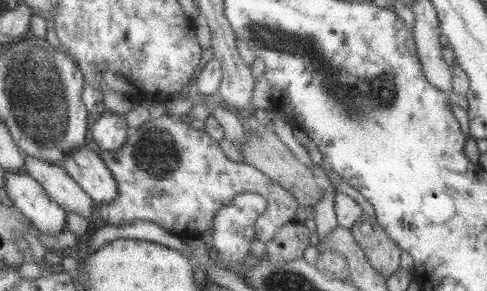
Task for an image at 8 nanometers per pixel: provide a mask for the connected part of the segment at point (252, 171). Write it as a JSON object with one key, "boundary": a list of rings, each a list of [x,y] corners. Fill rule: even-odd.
{"boundary":[[[169,113],[146,122],[139,128],[132,128],[129,140],[121,150],[112,155],[105,155],[105,162],[113,171],[119,185],[119,196],[112,203],[98,204],[98,214],[105,224],[127,224],[134,220],[149,220],[174,232],[189,232],[203,234],[214,228],[213,218],[224,206],[234,200],[238,194],[256,192],[268,198],[269,208],[257,220],[257,241],[259,248],[275,238],[275,235],[289,222],[295,221],[299,201],[289,190],[284,189],[278,182],[268,177],[247,162],[235,162],[227,158],[219,142],[207,131],[191,127]]]}

